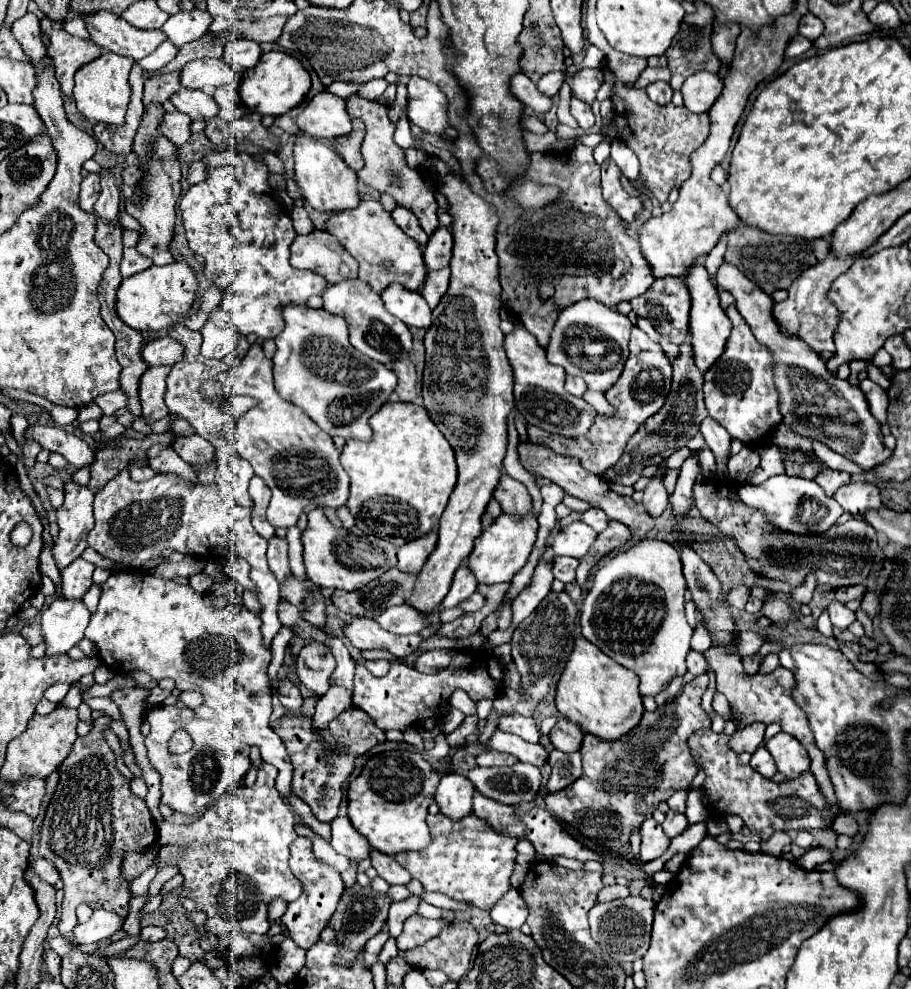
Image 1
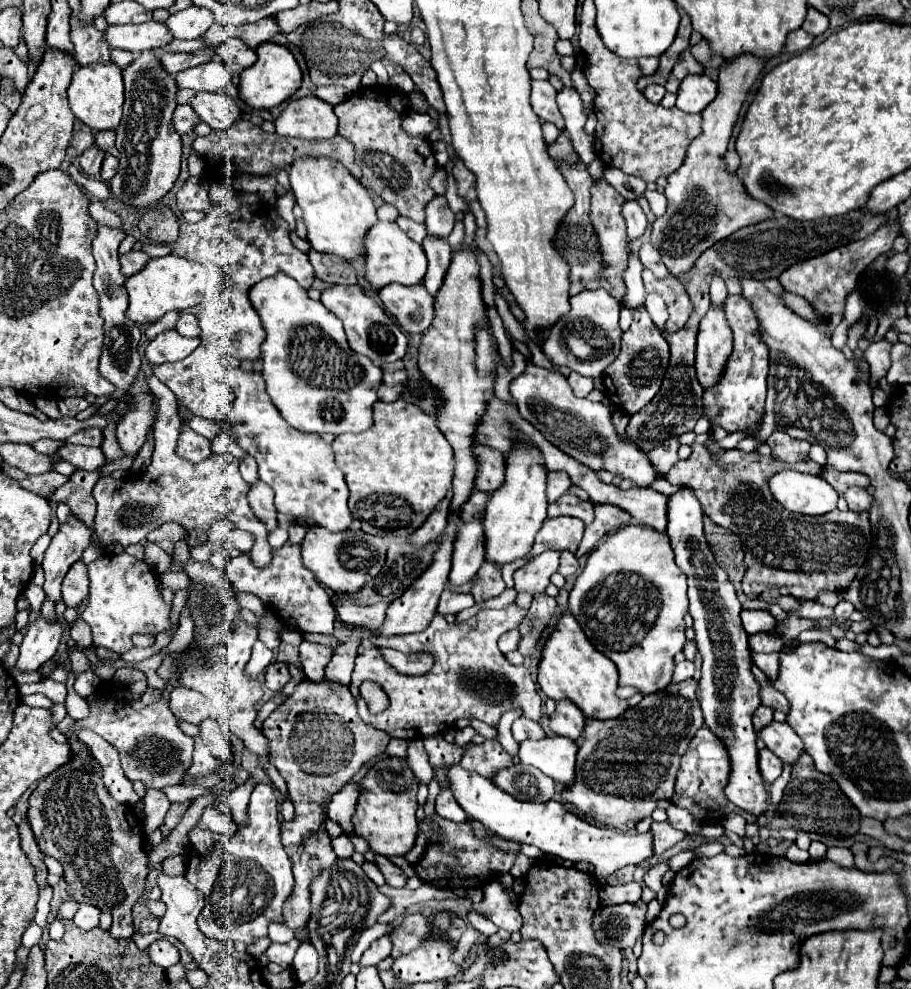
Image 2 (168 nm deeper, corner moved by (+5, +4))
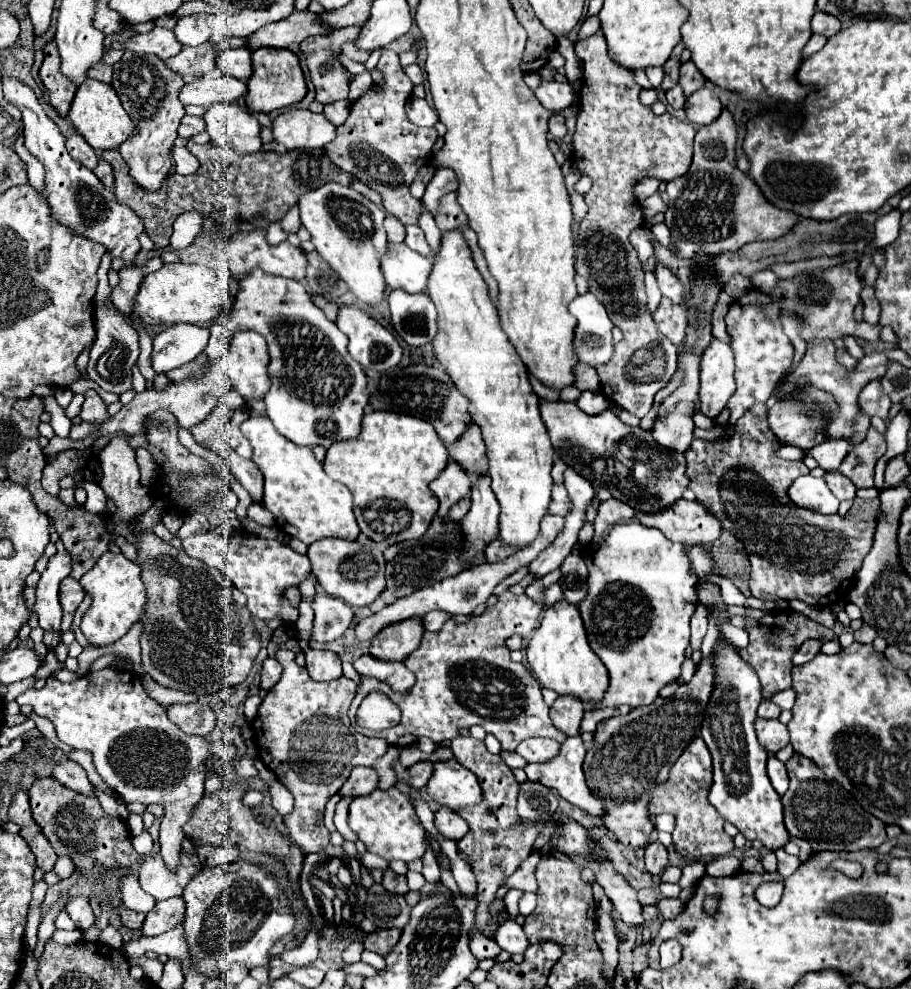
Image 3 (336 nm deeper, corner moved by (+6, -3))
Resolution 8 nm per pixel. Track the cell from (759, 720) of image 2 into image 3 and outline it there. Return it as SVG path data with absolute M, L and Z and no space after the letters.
M763 700L761 706L759 706L759 710L757 710L757 716L759 716L759 718L765 718L765 720L779 718L779 714L781 714L781 708L779 708L777 704L769 702L769 700Z

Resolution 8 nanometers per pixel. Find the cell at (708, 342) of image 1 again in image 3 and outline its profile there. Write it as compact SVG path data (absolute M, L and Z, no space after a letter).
M713 338L699 362L699 412L715 418L735 392L735 358L727 342Z

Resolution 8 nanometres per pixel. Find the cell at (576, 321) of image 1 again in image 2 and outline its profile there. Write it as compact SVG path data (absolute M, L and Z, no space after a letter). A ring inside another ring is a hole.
M584 289L582 293L570 297L570 305L570 313L564 315L548 333L548 339L542 343L542 351L556 365L566 365L570 371L576 371L586 377L600 377L620 353L620 303L606 289ZM566 337L574 337L576 345L582 345L578 355L568 347Z

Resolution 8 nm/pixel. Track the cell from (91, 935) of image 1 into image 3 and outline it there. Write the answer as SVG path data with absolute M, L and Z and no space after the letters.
M77 896L77 898L71 900L65 908L67 908L71 920L77 924L79 930L87 930L87 928L93 926L95 916L93 916L93 910L91 910L89 902L85 900L85 896Z

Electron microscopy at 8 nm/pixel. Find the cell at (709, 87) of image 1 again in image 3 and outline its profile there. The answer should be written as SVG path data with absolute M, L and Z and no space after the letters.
M701 88L697 92L693 92L687 100L685 100L685 114L687 114L687 120L691 124L699 124L699 126L705 126L705 124L711 124L723 110L723 104L719 102L719 98L707 90L707 88Z

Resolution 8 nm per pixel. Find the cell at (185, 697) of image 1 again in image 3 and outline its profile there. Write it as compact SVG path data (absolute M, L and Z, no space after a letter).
M171 704L167 708L167 718L177 724L185 734L207 736L215 726L215 714L207 704Z

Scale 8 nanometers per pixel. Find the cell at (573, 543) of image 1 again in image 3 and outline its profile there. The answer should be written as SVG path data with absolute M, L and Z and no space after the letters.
M547 514L543 518L543 524L541 524L541 532L539 532L539 538L535 540L535 544L531 544L531 548L525 548L523 552L515 552L511 554L507 560L499 562L499 564L479 564L479 566L473 566L469 570L463 570L459 572L457 576L451 576L451 578L445 578L441 582L435 582L433 586L427 586L427 588L421 588L419 592L413 592L411 596L405 596L405 598L399 598L395 604L389 604L387 608L383 608L381 612L377 614L371 614L369 618L361 620L357 626L355 626L355 642L367 642L371 640L381 628L393 624L393 622L401 622L401 620L407 620L411 616L423 616L431 610L445 610L449 614L471 614L475 612L479 606L483 606L487 602L487 598L493 594L493 588L505 580L507 576L511 576L513 572L517 572L519 568L531 564L531 560L535 560L539 556L539 552L543 552L545 548L549 548L553 544L553 540L557 538L559 530L563 530L563 524L565 520L561 516L551 516Z

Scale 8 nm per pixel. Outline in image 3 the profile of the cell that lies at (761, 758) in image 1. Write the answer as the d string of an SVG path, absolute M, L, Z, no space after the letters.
M771 754L769 760L767 760L767 774L769 774L769 780L771 780L775 792L777 792L779 796L783 796L785 790L787 790L787 786L789 786L789 778L787 778L785 764L779 762L773 754Z

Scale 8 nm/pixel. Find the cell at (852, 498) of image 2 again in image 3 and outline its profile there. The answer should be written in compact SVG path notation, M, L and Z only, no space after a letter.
M825 472L825 482L829 486L829 490L843 502L843 500L855 500L855 492L857 488L851 484L851 480L847 480L843 474L839 472Z

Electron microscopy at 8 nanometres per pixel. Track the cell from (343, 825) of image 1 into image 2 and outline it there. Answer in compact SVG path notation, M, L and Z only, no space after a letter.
M350 781L328 803L328 817L332 821L340 823L344 833L350 833L354 829L352 827L352 813L354 813L358 795L360 795L360 783L358 781Z

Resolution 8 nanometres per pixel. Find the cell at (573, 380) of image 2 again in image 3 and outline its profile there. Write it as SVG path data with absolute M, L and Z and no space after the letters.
M581 392L577 406L587 412L587 414L595 414L595 412L603 412L603 408L609 406L607 398L603 394L593 394L593 392Z

